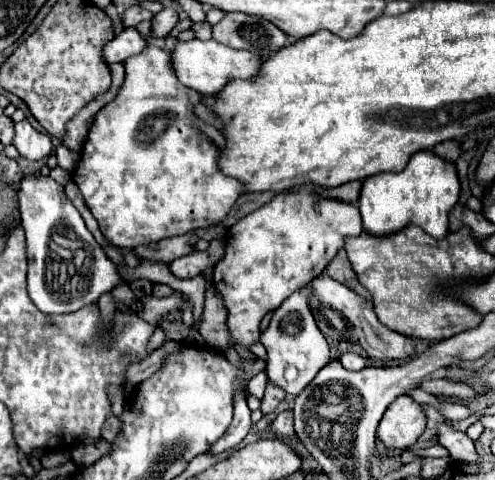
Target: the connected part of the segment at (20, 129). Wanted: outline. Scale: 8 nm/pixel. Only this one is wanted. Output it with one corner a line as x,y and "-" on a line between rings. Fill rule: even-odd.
26,119
16,123
16,137
14,137
14,147
18,153
30,161
44,159
52,151
52,143
48,135
38,133

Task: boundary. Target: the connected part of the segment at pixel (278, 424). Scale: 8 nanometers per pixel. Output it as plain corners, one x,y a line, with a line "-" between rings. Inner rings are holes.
284,411
284,413
280,413
276,419
274,419
274,423
272,423
272,427
270,427
274,433
278,433
278,435
282,435
284,439
286,437
290,437
292,433
294,433
294,427
292,427
292,413
290,411

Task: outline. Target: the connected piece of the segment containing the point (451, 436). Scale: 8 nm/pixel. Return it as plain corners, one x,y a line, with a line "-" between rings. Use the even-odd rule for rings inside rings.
442,423
438,427
438,443
448,449
452,459
460,463
478,463
478,453
474,447
474,441
460,431
454,431
448,423

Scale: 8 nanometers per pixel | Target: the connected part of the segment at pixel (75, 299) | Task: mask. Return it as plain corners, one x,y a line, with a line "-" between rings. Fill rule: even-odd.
26,177
20,185
20,215
22,215
22,229
26,233
26,259
28,259
28,295
34,305
46,315
62,315
74,313
90,303
96,303
100,295
110,293
114,287
128,283
130,289
140,297
152,291
152,281
136,279
126,281
116,265
106,257
102,247
96,243
92,233
86,229
82,215
74,207
74,203
66,197
64,187
58,185
52,177

